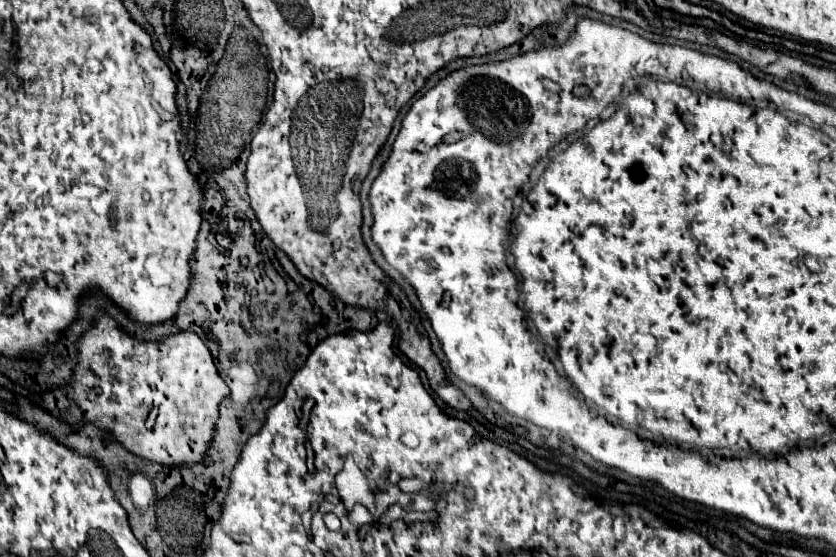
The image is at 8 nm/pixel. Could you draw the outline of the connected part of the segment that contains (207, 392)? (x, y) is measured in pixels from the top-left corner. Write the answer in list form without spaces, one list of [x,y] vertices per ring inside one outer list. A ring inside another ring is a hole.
[[[100,312],[98,324],[94,324],[92,330],[86,332],[86,336],[78,342],[78,350],[80,358],[76,376],[72,386],[66,386],[66,394],[80,406],[86,422],[114,434],[114,438],[118,438],[118,442],[126,446],[130,454],[142,460],[150,460],[162,466],[186,466],[198,464],[202,458],[206,458],[206,450],[214,438],[218,404],[230,394],[230,390],[218,376],[206,344],[194,332],[178,332],[164,338],[162,342],[138,344],[138,340],[124,334],[108,314]],[[154,404],[160,404],[160,414],[156,426],[152,430],[146,430],[144,422]]]

